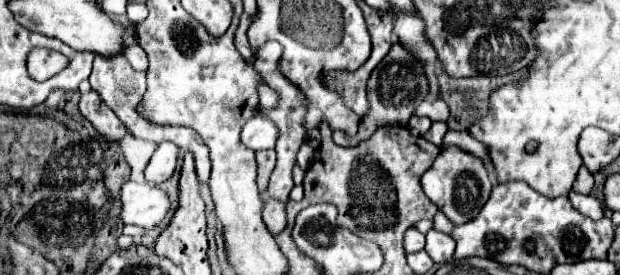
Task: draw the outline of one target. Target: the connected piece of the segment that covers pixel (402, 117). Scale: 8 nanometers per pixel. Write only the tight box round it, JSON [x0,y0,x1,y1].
[332,42,428,146]

